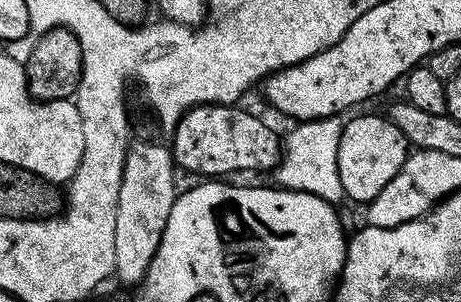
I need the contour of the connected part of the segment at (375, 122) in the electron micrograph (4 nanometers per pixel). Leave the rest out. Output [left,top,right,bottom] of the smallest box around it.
[336,114,409,204]

